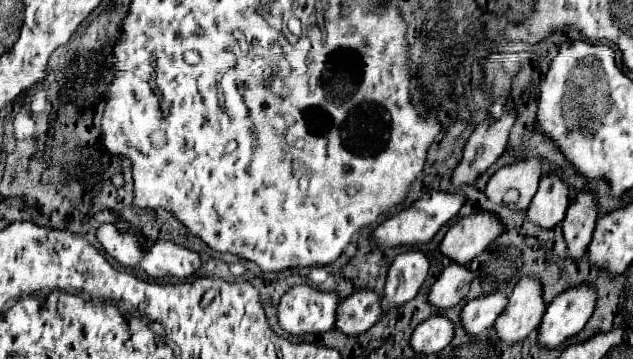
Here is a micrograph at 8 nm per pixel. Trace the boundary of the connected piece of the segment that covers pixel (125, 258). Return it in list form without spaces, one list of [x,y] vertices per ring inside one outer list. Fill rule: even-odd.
[[[101,225],[97,229],[97,241],[107,251],[107,255],[119,261],[121,265],[137,267],[141,263],[141,253],[131,233],[119,235],[113,225]]]

